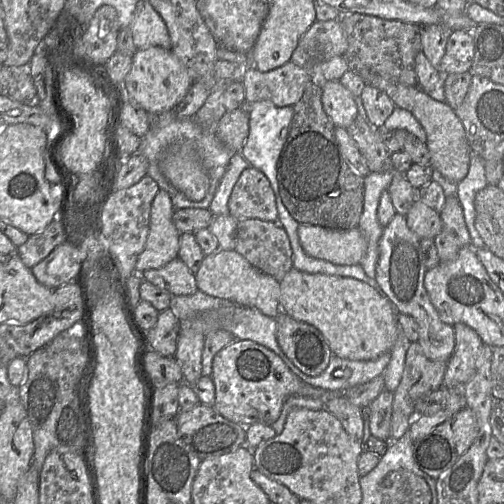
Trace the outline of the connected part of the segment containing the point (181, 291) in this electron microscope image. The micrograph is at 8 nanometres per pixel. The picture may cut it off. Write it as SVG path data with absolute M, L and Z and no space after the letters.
M179 257L161 268L145 270L142 279L168 291L173 296L192 295L198 290L195 274Z

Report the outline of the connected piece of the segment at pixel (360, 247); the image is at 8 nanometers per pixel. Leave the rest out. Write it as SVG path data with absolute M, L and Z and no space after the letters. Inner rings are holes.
M299 224L298 237L306 254L338 265L359 264L367 250L358 227L342 230Z

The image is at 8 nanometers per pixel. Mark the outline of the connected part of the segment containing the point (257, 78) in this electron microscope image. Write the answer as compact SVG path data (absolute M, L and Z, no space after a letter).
M291 60L268 72L250 66L242 78L245 88L244 106L248 110L248 106L258 100L269 100L278 107L293 106L311 81L312 74Z

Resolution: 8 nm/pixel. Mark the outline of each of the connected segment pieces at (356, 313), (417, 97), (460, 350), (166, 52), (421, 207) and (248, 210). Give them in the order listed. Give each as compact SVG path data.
M292 267L279 284L282 312L317 328L332 354L365 361L391 351L399 333L398 313L386 295L368 283L350 277L310 274Z
M373 80L373 83L367 84L384 91L396 106L409 110L421 123L427 135L430 165L434 169L453 183L466 177L470 164L470 146L460 118L446 101L435 100L418 86L408 86L395 81Z
M464 323L454 326L455 347L447 363L443 387L463 387L476 372L476 362L484 344L477 332Z
M159 46L137 49L132 56L132 66L123 86L130 101L136 102L151 117L174 110L195 82L195 72L183 64L170 50Z
M419 198L407 213L406 223L420 239L434 239L443 230L440 214Z
M249 166L240 174L228 201L229 215L239 219L278 220L276 199L268 178Z

